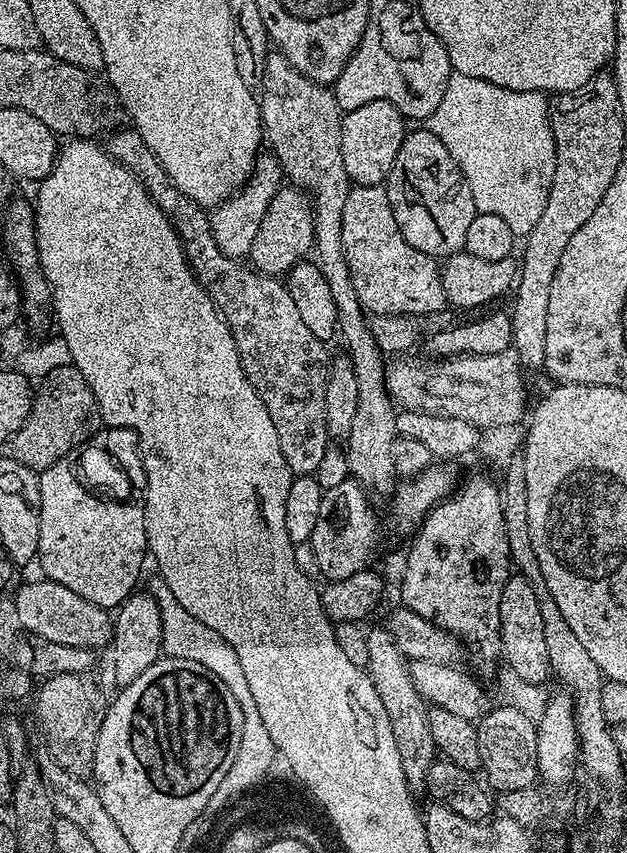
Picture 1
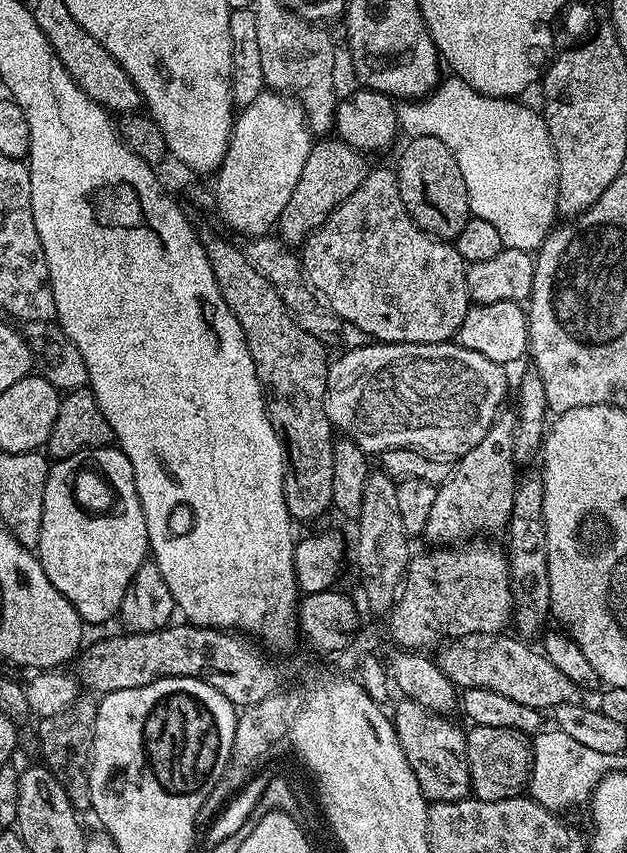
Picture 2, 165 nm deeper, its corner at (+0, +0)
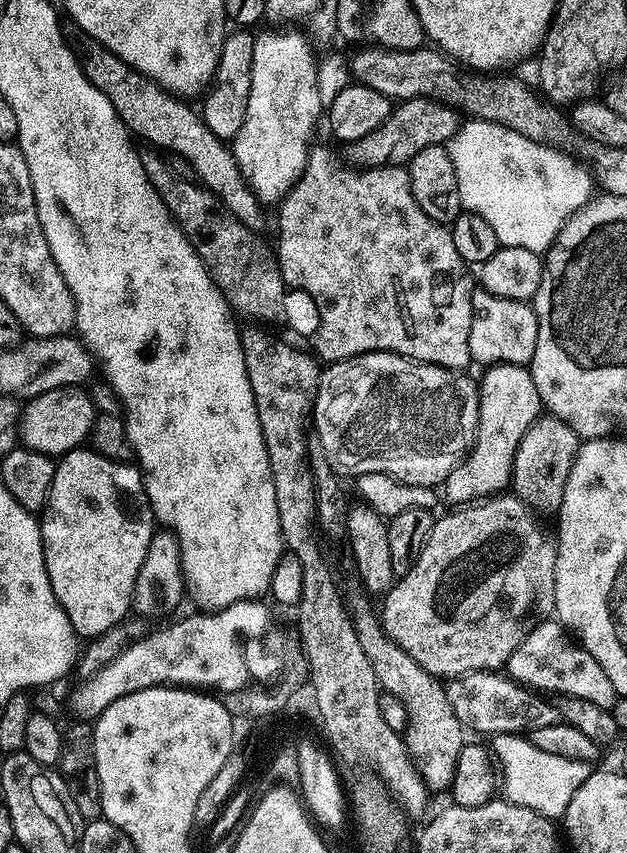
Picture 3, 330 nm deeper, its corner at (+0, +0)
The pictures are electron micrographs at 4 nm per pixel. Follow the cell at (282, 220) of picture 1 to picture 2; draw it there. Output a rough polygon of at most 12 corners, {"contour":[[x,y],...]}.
{"contour":[[317,139],[280,215],[303,245],[362,186],[365,153]]}

